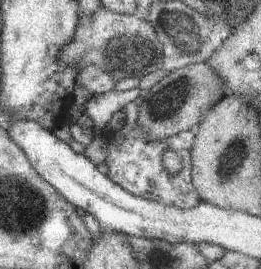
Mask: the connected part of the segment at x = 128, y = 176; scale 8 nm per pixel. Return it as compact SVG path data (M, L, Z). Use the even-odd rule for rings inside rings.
M128 125L109 139L108 155L103 163L108 166L107 175L112 182L118 184L128 194L146 200L154 200L154 202L160 202L164 206L176 206L180 209L196 207L202 200L192 184L191 177L191 149L195 135L195 130L180 131L170 138L162 140L162 142L152 142L152 140L146 140L146 134L138 128L138 125ZM168 149L174 150L182 158L182 169L177 174L168 174L164 168L162 156L164 151Z

